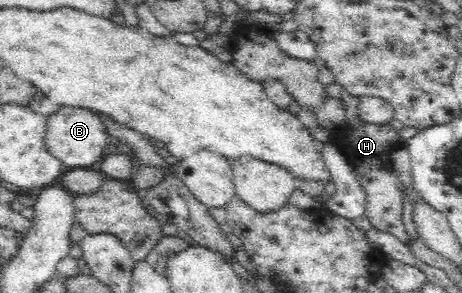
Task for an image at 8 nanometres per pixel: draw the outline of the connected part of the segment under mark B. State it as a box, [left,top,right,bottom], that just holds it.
[44,106,111,171]

